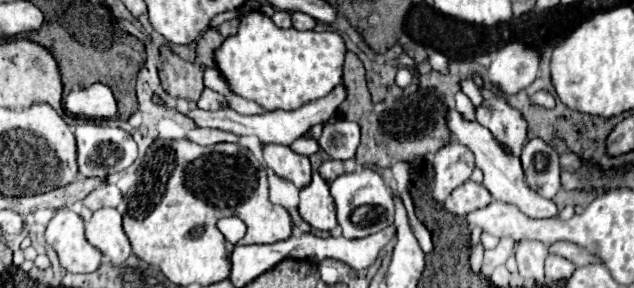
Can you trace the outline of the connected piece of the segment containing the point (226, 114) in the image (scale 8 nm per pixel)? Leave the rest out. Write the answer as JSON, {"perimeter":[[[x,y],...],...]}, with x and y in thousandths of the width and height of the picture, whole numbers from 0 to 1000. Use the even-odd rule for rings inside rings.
{"perimeter":[[[530,299],[517,333],[502,340],[495,354],[486,354],[467,382],[432,382],[432,389],[420,389],[410,403],[385,403],[369,389],[366,375],[347,375],[338,389],[325,389],[325,382],[293,382],[293,403],[300,403],[312,438],[325,438],[325,444],[344,444],[344,451],[356,451],[366,458],[372,472],[404,472],[410,486],[410,500],[461,500],[467,479],[479,472],[492,438],[498,431],[514,431],[521,417],[521,403],[530,396],[533,368],[543,354],[546,340],[546,313],[543,299]]]}

